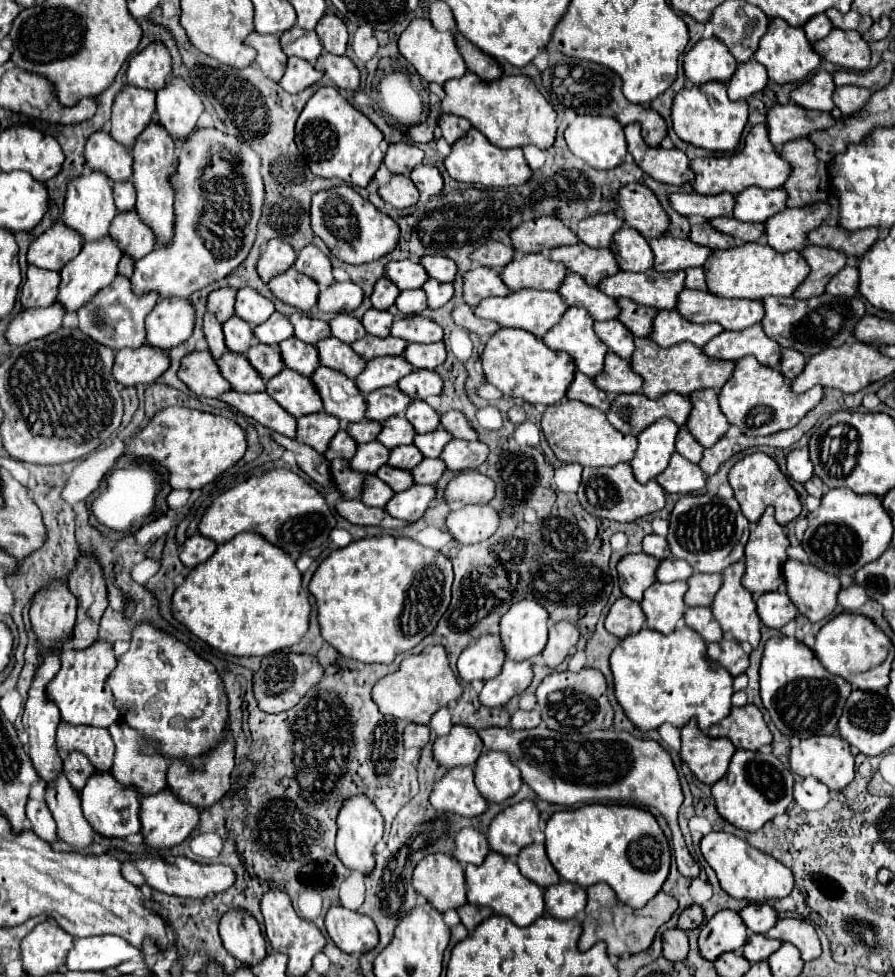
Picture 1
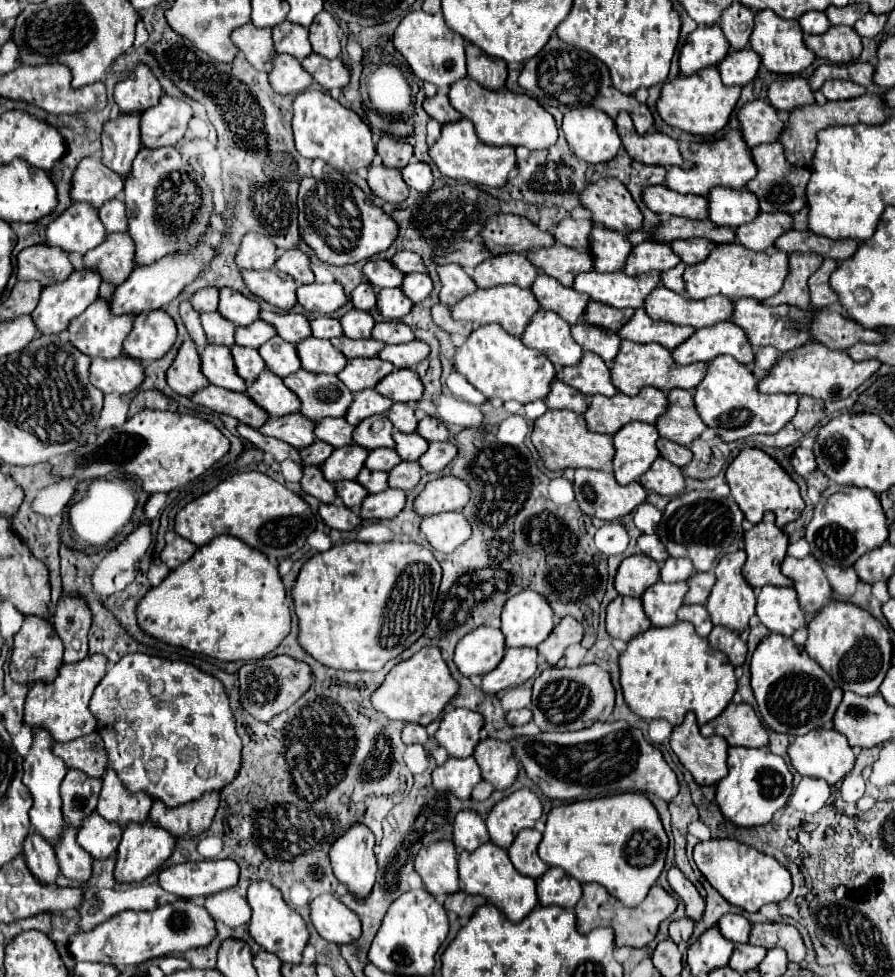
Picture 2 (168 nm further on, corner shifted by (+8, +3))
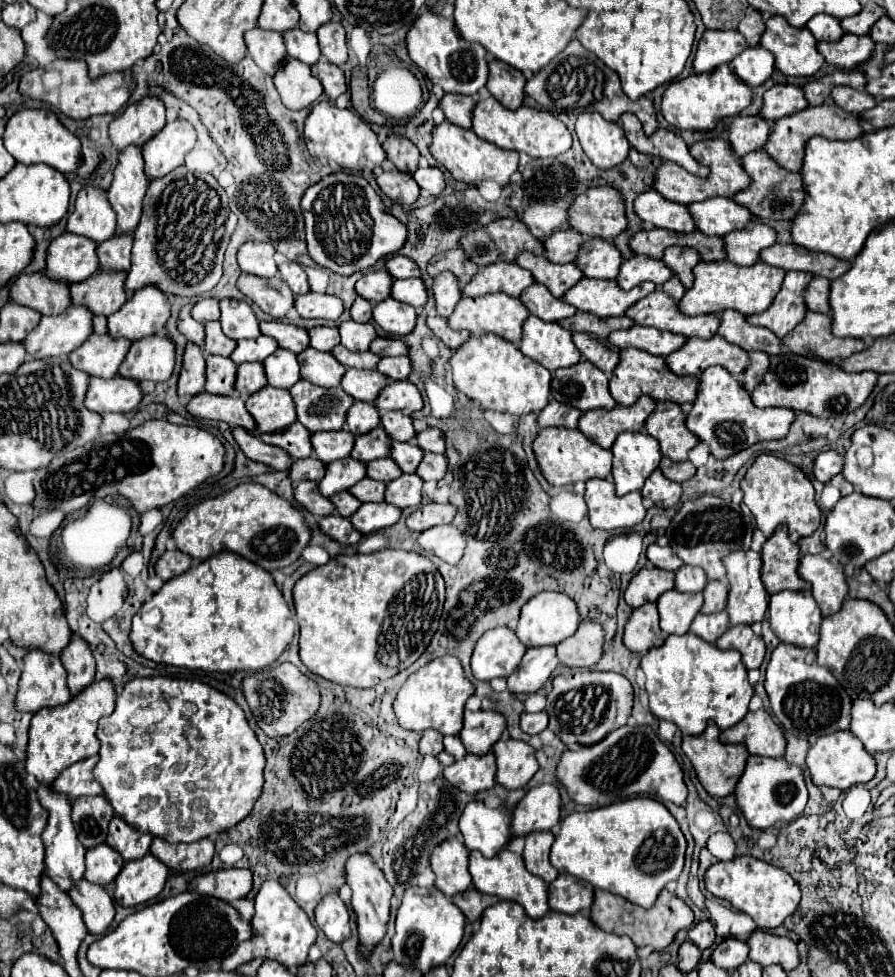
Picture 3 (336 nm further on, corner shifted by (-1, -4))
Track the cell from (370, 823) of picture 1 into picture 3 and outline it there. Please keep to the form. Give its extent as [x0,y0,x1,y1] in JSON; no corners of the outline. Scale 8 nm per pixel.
[345,853,393,955]

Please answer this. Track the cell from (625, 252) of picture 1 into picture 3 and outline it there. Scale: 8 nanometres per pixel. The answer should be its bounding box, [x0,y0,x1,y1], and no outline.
[575,239,621,279]

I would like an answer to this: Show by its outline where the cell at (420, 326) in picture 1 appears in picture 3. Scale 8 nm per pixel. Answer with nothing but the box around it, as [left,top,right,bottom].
[369,337,409,357]

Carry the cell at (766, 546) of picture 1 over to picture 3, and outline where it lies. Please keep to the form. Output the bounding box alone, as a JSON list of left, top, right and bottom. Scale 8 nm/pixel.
[761,527,811,595]

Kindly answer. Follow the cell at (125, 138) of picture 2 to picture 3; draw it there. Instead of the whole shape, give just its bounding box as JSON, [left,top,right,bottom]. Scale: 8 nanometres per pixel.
[109,147,147,233]

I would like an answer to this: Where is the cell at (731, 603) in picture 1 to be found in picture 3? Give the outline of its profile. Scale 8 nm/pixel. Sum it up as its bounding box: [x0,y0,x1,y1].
[725,551,767,625]

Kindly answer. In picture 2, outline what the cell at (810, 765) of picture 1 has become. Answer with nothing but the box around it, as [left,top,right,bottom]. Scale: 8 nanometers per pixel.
[788,728,854,786]

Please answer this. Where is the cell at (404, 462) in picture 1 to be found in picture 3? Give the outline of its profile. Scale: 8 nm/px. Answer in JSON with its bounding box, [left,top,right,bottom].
[367,457,401,483]

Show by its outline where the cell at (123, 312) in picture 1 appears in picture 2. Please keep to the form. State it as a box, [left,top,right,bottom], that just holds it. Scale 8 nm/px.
[68,300,132,358]

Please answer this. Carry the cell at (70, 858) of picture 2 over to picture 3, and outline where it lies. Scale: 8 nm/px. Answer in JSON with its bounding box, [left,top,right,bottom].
[69,879,115,933]

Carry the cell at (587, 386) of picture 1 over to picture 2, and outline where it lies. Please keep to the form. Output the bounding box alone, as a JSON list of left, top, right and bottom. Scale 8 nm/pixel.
[546,380,588,414]

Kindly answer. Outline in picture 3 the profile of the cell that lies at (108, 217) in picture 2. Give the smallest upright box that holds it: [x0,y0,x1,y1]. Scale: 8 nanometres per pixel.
[97,235,133,269]

